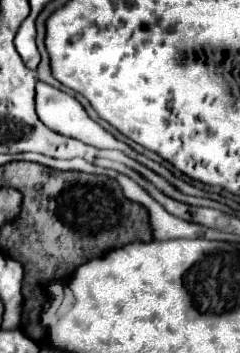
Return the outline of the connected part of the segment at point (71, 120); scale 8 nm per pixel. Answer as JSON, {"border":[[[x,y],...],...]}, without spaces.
{"border":[[[37,81],[37,85],[35,85],[35,109],[37,109],[37,117],[43,121],[43,125],[49,127],[49,129],[53,129],[55,133],[61,133],[61,135],[79,139],[79,141],[83,141],[85,145],[91,145],[91,147],[97,147],[97,149],[119,149],[119,151],[123,151],[127,157],[139,161],[141,165],[149,167],[149,169],[155,171],[157,175],[165,177],[165,179],[167,179],[173,187],[177,187],[181,193],[195,195],[195,197],[211,197],[211,193],[207,193],[207,191],[203,191],[203,189],[199,189],[199,187],[193,187],[191,183],[185,183],[185,181],[177,179],[177,177],[175,177],[169,169],[165,169],[163,165],[159,165],[159,163],[155,163],[155,161],[151,161],[151,159],[147,159],[147,157],[135,153],[131,147],[127,147],[127,143],[117,141],[117,139],[115,139],[111,133],[107,133],[99,123],[95,123],[91,117],[87,117],[85,109],[81,107],[81,103],[79,103],[77,99],[73,99],[71,95],[67,95],[67,93],[59,91],[59,89],[51,87],[51,85],[45,85],[45,83],[41,83],[41,81]]]}

